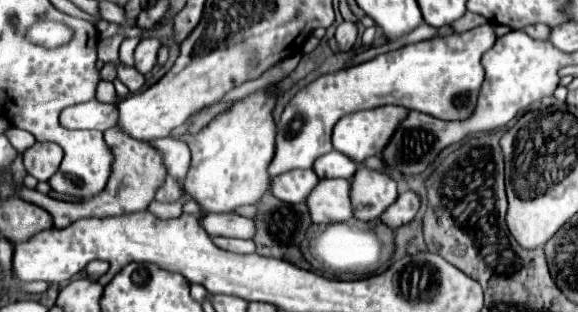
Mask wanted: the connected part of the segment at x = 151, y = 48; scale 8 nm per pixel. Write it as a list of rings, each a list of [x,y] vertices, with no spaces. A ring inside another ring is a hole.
[[[141,38],[139,46],[135,48],[135,68],[141,72],[141,74],[147,74],[153,66],[155,66],[155,56],[157,56],[157,50],[159,50],[161,42],[157,38]]]

